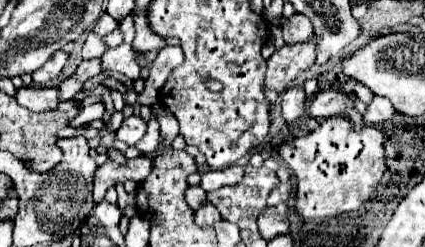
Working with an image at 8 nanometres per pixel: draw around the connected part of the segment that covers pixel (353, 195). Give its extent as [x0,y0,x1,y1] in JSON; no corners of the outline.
[279,117,385,219]

